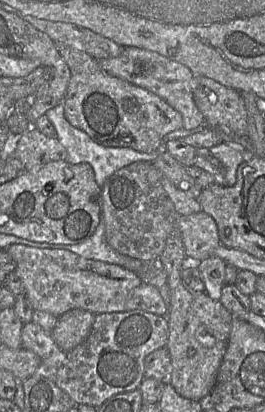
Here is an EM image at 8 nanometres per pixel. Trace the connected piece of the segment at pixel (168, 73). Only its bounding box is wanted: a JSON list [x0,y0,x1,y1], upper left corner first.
[98,47,205,130]

